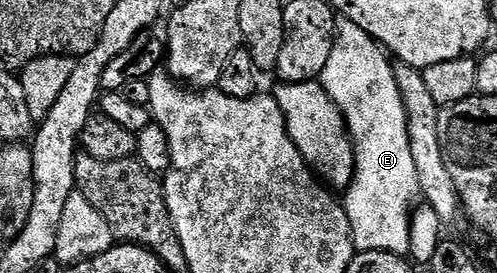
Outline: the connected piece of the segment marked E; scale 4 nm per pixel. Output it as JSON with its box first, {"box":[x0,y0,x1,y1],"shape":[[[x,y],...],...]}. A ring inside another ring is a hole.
{"box":[320,19,423,256],"shape":[[[342,19],[332,57],[328,57],[328,65],[324,65],[320,82],[342,110],[346,130],[354,141],[358,165],[354,169],[354,182],[345,188],[344,206],[355,248],[409,256],[411,216],[423,193],[408,139],[406,105],[391,56],[381,43],[364,33],[360,25]]]}

